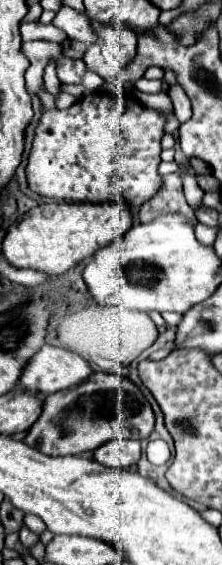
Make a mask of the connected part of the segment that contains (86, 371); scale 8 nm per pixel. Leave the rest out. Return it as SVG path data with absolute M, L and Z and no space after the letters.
M42 346L24 366L18 386L26 392L48 396L76 386L92 374L88 362L58 346Z

